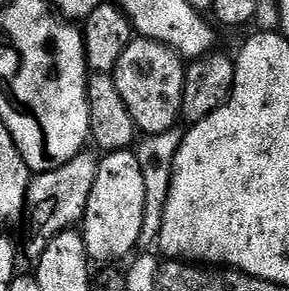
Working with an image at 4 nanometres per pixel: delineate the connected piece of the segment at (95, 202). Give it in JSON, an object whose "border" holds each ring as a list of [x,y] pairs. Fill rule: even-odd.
{"border":[[[133,150],[110,152],[98,162],[95,183],[80,230],[86,243],[89,260],[114,263],[126,255],[131,256],[139,244],[144,221],[146,186],[137,155]]]}

